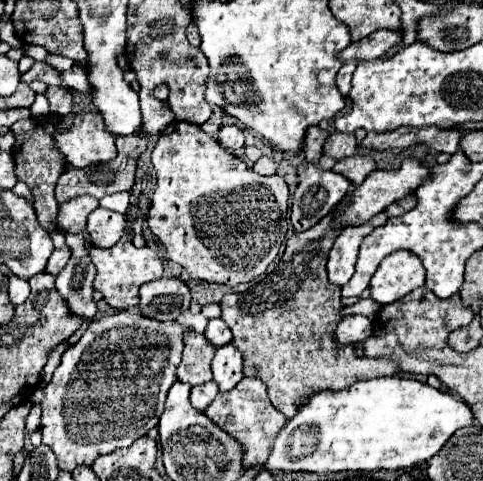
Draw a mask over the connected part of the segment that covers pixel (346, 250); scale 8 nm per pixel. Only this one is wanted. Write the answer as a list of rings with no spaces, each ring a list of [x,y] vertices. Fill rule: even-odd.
[[[379,213],[367,223],[365,227],[349,227],[349,231],[341,231],[341,235],[335,239],[329,259],[327,259],[327,277],[333,285],[345,285],[353,273],[355,273],[355,263],[359,255],[359,247],[363,239],[379,225],[387,223],[387,213]]]

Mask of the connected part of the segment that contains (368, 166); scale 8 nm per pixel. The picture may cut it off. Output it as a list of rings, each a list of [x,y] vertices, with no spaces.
[[[353,155],[349,159],[345,157],[345,159],[337,161],[333,167],[335,173],[345,175],[353,185],[361,185],[365,181],[365,177],[375,169],[377,169],[375,161],[371,157],[363,157],[363,155]]]

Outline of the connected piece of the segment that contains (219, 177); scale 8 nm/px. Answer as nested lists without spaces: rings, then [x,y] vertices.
[[[173,121],[167,125],[153,149],[157,187],[149,209],[149,229],[167,249],[167,257],[189,271],[195,281],[223,283],[235,287],[263,275],[287,239],[287,201],[289,189],[283,177],[261,177],[245,161],[227,153],[199,125]]]

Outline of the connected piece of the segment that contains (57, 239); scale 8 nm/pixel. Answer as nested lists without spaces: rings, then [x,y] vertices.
[[[59,229],[51,231],[49,235],[51,235],[53,243],[55,243],[55,249],[53,249],[53,255],[51,255],[51,259],[49,259],[47,273],[59,275],[59,271],[67,265],[67,261],[69,261],[69,257],[71,257],[71,249],[69,249],[69,245],[65,243],[65,235],[63,235]]]

